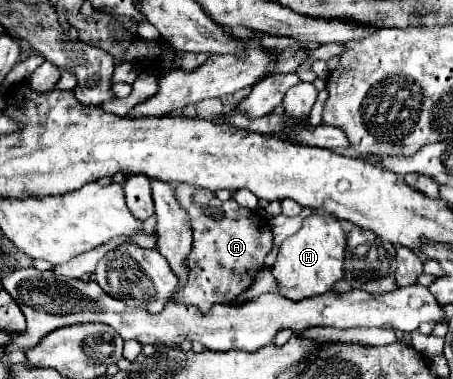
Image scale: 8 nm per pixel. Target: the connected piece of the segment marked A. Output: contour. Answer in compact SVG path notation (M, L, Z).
M175 185L177 201L185 211L191 211L193 227L193 281L179 291L177 303L195 305L207 311L213 303L233 303L253 277L263 269L263 261L273 245L271 225L265 217L241 207L235 199L221 201L209 189L193 189L193 185Z

